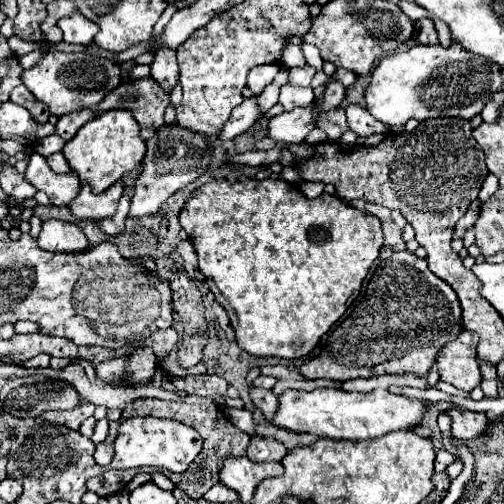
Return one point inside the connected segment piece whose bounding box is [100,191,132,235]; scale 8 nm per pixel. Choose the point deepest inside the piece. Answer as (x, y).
(113, 225)

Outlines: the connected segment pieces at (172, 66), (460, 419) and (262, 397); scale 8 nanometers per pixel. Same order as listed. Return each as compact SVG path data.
M160 49L156 51L156 57L152 61L152 73L150 77L156 79L156 83L160 87L164 87L164 91L172 91L178 85L178 63L176 63L176 53L172 49Z
M448 411L452 415L452 435L460 441L470 441L478 437L488 427L488 415L476 411Z
M252 387L252 389L250 389L250 399L252 399L254 405L262 411L262 415L264 415L266 421L272 419L272 411L276 411L276 397L272 395L272 391Z

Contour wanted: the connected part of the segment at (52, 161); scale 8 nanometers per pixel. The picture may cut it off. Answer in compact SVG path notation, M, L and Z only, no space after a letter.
M54 153L54 155L50 155L46 161L48 161L50 169L56 171L56 173L68 173L68 171L72 171L70 165L66 163L66 159L64 159L62 153Z

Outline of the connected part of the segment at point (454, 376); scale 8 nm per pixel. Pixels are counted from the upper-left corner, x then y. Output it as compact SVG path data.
M466 329L452 343L448 343L436 359L440 379L466 393L478 387L482 375L476 359L476 345L478 335Z

